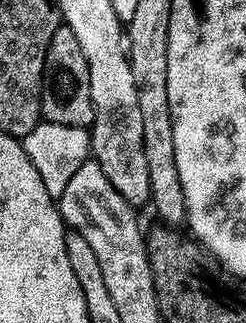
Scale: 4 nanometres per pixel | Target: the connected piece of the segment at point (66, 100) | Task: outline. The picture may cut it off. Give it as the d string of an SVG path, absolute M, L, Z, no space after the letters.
M63 23L58 31L54 31L54 39L50 39L50 47L44 56L40 116L45 121L64 124L66 127L85 128L92 124L90 67L86 63L86 55L82 55L82 47L74 31L70 31L70 27Z

